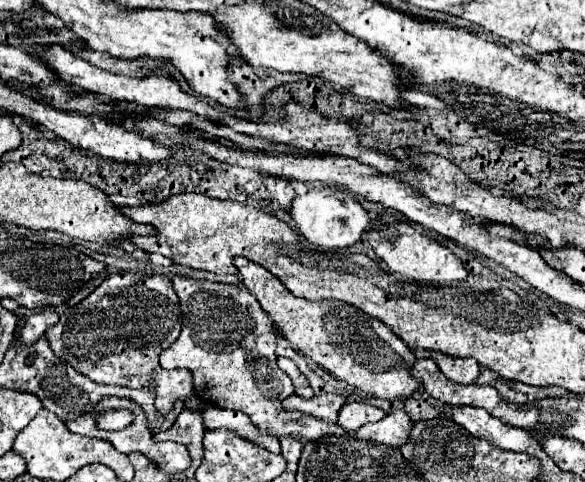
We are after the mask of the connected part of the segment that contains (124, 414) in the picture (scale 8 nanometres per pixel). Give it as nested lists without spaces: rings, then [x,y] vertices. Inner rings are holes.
[[[115,409],[115,411],[107,411],[107,413],[101,413],[99,417],[99,427],[103,429],[121,429],[121,427],[127,427],[131,423],[133,415],[125,409]]]

